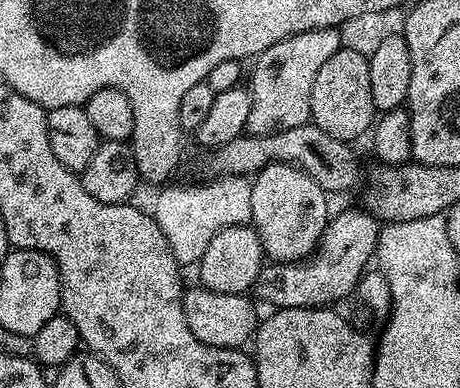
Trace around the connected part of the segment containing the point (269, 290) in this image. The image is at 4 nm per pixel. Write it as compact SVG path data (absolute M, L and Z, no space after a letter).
M364 208L345 209L341 214L334 216L326 225L321 240L318 241L316 249L305 258L304 261L283 261L280 263L266 263L261 267L261 274L252 287L254 294L258 293L267 304L273 305L274 310L279 309L316 309L318 307L329 307L333 301L341 301L345 296L352 294L366 270L370 268L377 252L377 240L381 230L377 218L366 213Z

